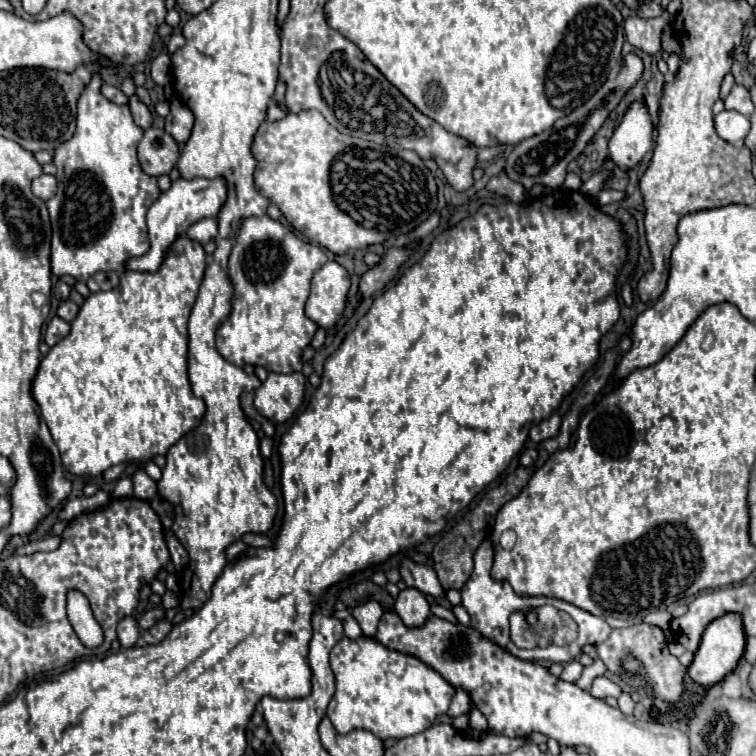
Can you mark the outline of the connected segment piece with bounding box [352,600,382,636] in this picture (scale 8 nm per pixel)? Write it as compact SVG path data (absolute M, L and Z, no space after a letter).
M374 600L362 604L362 606L356 606L352 610L352 616L354 618L366 618L366 634L368 636L374 636L376 634L376 628L378 628L378 622L382 618L382 606Z

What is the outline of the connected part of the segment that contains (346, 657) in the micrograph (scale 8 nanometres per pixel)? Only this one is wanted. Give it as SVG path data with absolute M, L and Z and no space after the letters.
M342 638L330 652L336 676L336 694L328 706L328 718L340 734L352 728L370 730L380 738L414 736L448 712L454 686L416 656L390 650L374 638Z

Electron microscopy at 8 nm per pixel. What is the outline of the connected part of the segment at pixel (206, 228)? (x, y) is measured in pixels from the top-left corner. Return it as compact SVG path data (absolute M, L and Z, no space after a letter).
M204 218L200 222L196 222L194 226L188 228L186 236L190 240L198 240L200 244L208 244L218 232L218 224L216 224L216 218Z

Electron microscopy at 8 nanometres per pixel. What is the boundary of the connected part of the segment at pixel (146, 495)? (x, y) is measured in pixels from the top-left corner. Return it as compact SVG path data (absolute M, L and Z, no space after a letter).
M142 468L132 474L134 496L140 500L152 500L156 496L156 486L152 486L152 478L146 476Z

